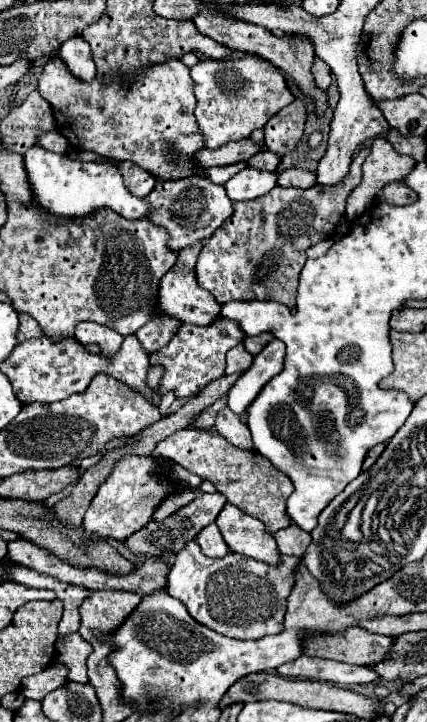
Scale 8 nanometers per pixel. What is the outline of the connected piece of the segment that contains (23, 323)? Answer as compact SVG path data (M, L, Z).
M20 314L20 330L18 330L18 342L24 342L28 338L38 338L42 336L40 334L40 326L36 324L34 318L26 316L26 314Z

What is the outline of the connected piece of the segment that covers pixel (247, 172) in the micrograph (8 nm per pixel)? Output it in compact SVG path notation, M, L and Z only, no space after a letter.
M244 168L224 184L230 200L254 200L270 192L274 186L278 186L278 174L256 168Z

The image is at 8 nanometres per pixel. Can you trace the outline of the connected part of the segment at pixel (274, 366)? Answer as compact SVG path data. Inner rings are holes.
M272 340L258 356L254 356L252 366L236 380L236 384L228 392L228 408L244 416L250 404L256 400L260 390L282 372L284 362L284 342Z

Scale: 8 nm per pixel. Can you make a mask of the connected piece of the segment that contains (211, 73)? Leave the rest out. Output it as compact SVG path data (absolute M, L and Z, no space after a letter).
M244 56L244 58L224 58L224 60L202 60L196 66L192 66L192 80L196 82L196 120L200 124L200 132L204 136L206 148L220 148L222 144L228 144L232 140L244 140L254 130L262 128L278 110L288 106L294 96L290 94L284 76L266 60L258 56Z

